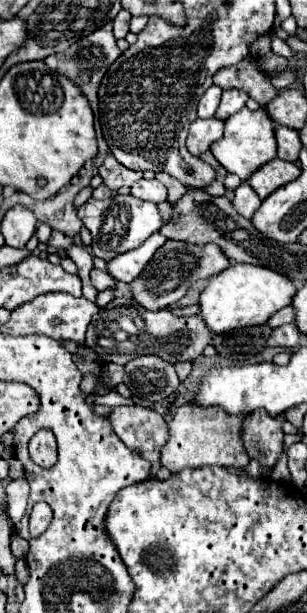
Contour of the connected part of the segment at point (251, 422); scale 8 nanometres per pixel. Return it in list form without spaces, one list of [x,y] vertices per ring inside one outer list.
[[[265,410],[261,412],[253,412],[245,418],[243,422],[243,432],[241,432],[241,440],[245,446],[245,452],[249,454],[249,458],[257,460],[263,468],[273,468],[283,452],[283,430],[281,430],[281,418],[271,418]]]

